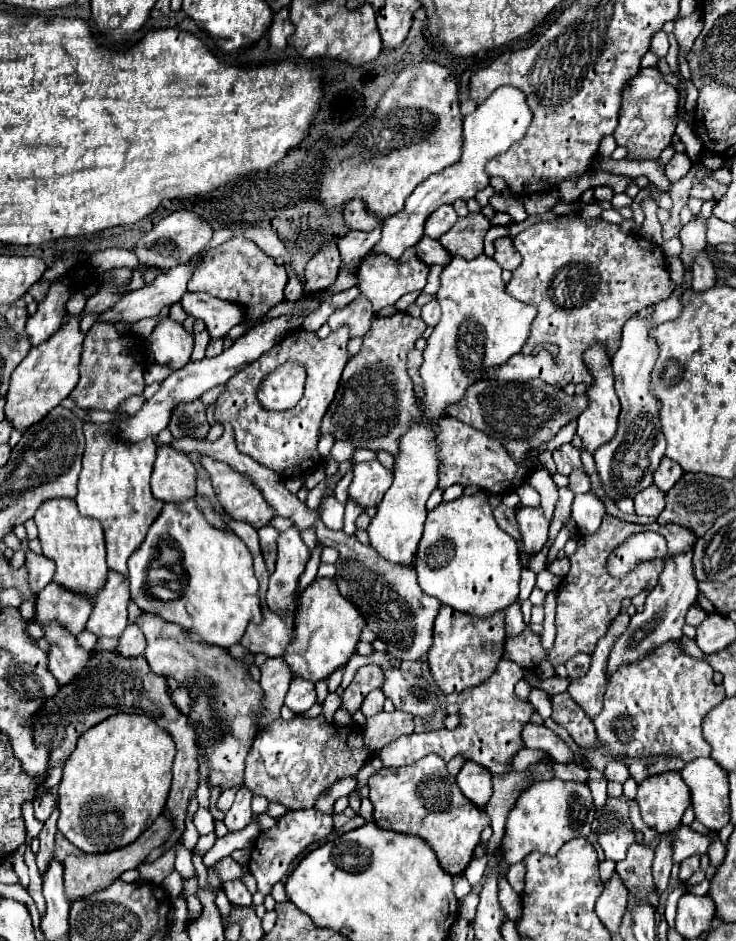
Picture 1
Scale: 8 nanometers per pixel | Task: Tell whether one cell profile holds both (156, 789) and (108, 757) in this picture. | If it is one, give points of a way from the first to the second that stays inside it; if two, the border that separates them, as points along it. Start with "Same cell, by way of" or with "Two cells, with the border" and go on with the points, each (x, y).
Same cell, by way of (147, 763)

